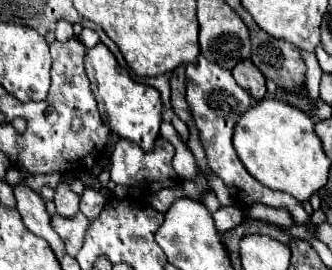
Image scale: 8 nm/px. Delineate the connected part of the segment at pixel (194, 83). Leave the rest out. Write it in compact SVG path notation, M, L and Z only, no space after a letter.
M198 57L196 69L186 69L186 103L190 105L190 113L194 117L194 125L198 129L200 141L206 151L208 167L212 169L214 175L218 175L224 185L230 185L230 193L236 199L236 203L262 203L274 208L285 208L291 214L296 224L305 224L310 218L302 207L300 201L294 197L282 193L282 191L272 191L258 183L242 165L238 159L234 147L232 147L232 129L238 123L240 115L246 113L246 109L252 105L250 95L234 81L232 73L222 69L220 65L210 63L206 57Z

